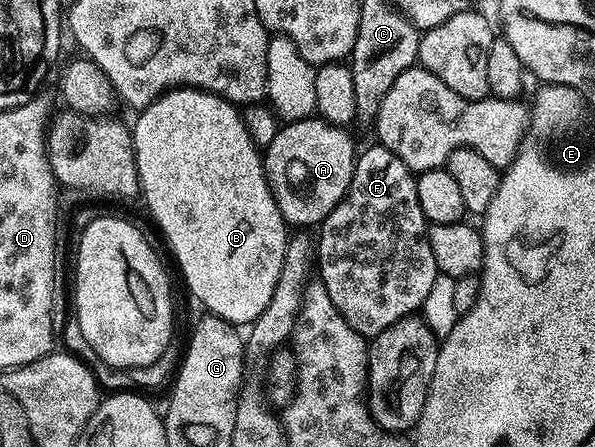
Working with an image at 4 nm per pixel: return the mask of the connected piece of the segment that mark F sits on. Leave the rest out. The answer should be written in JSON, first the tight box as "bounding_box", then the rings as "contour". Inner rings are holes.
{"bounding_box":[316,145,440,337],"contour":[[[381,145],[373,146],[368,148],[363,155],[361,152],[355,158],[354,172],[352,173],[351,184],[348,185],[347,193],[336,204],[335,208],[328,213],[326,219],[321,222],[320,230],[322,232],[318,235],[318,243],[316,239],[316,255],[318,251],[317,278],[324,285],[324,289],[328,289],[328,297],[332,297],[332,305],[336,305],[340,317],[344,317],[344,321],[348,321],[348,325],[352,325],[352,329],[356,329],[356,333],[360,333],[363,337],[379,335],[381,331],[388,329],[388,325],[400,321],[406,315],[415,314],[425,304],[428,293],[432,293],[432,285],[440,274],[436,265],[436,257],[432,257],[432,249],[428,245],[428,237],[426,236],[428,224],[424,213],[420,209],[420,197],[416,197],[418,180],[415,172],[410,171],[408,165],[404,165],[404,161],[400,161],[400,157],[396,157],[396,153],[392,153],[388,148]]]}

